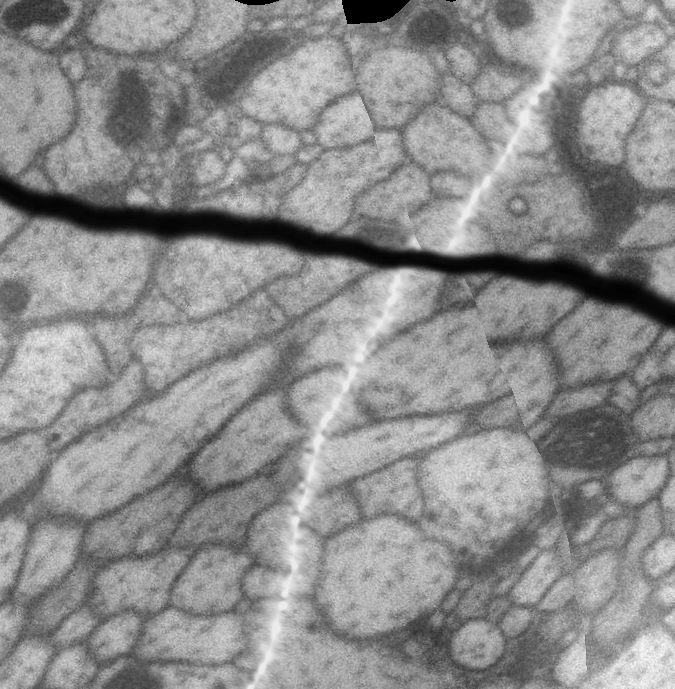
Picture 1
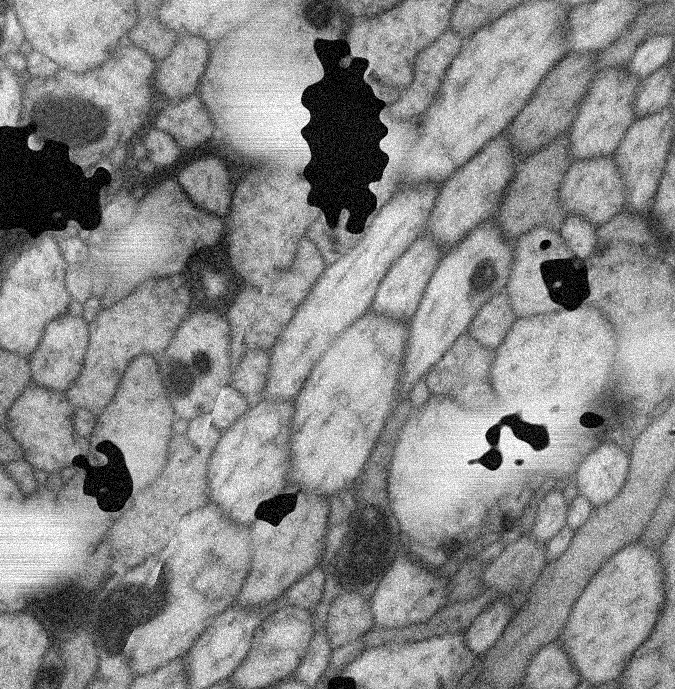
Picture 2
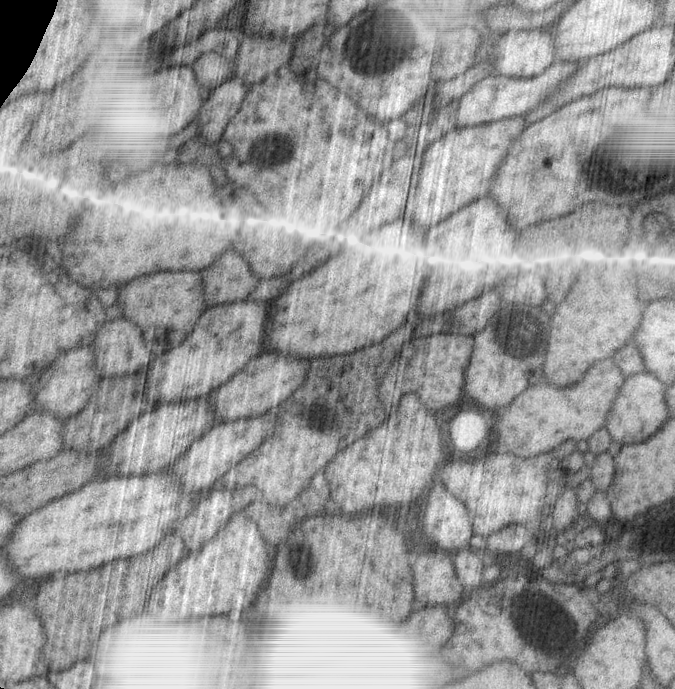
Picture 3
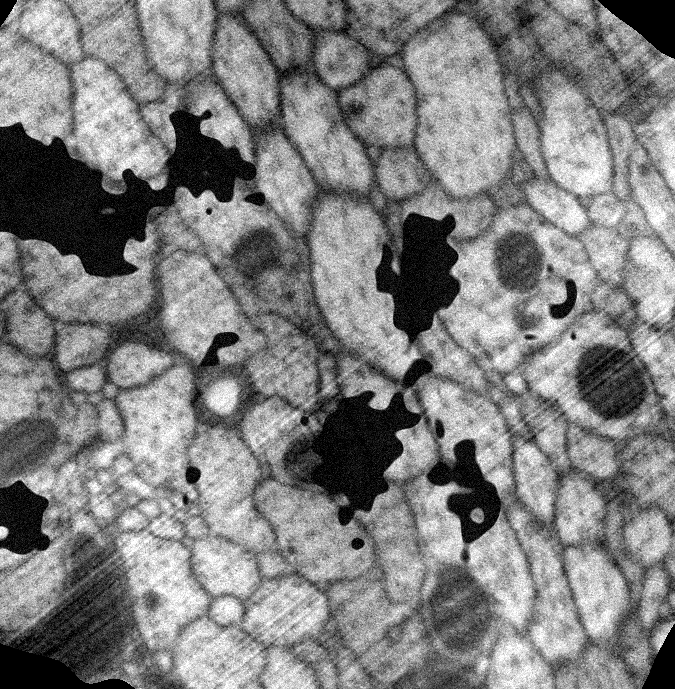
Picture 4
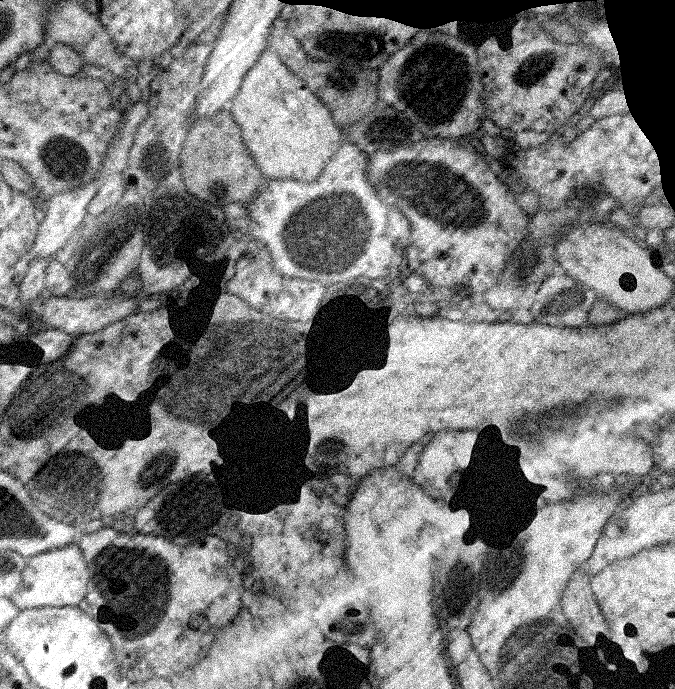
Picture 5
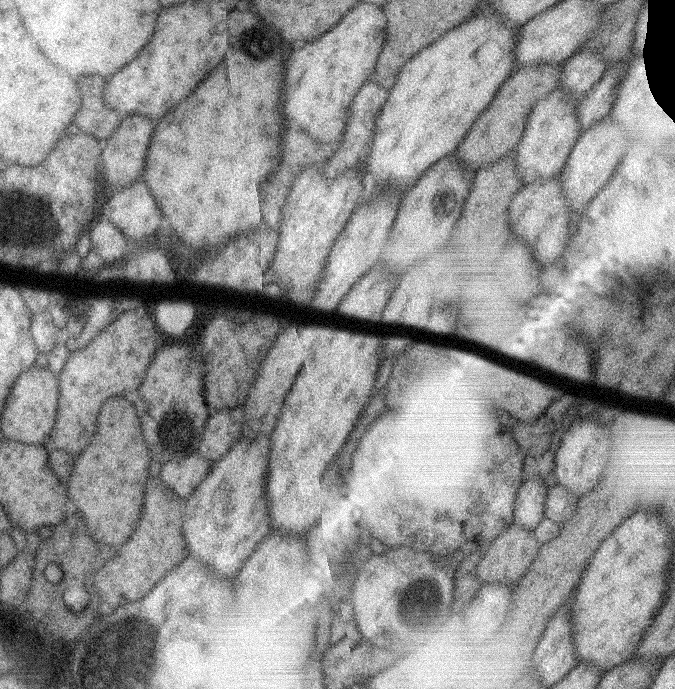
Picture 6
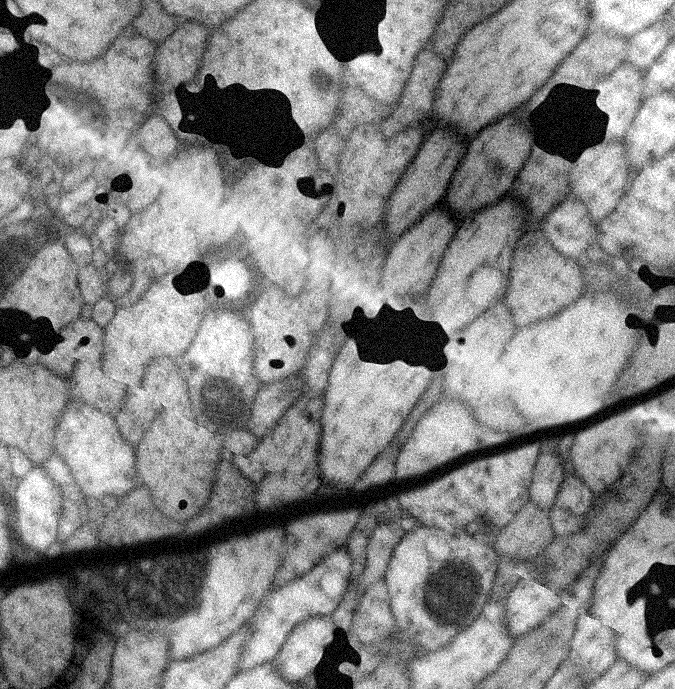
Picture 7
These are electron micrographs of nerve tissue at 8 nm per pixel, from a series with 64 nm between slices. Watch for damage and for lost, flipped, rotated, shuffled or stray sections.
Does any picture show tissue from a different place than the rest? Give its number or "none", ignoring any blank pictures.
5

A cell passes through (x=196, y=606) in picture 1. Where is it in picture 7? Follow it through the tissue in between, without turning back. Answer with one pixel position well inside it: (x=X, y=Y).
(x=599, y=176)

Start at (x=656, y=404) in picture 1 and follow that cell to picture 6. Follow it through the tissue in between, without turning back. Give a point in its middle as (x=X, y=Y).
(x=342, y=669)

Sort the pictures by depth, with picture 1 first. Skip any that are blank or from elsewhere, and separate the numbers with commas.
1, 2, 6, 7, 3, 4

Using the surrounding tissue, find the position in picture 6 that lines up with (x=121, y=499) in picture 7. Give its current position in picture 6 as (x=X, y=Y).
(x=59, y=530)

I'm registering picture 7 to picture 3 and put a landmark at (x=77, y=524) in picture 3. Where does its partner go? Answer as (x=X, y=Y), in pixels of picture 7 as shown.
(x=545, y=37)

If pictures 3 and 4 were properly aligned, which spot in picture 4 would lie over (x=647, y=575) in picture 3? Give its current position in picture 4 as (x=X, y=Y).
(x=53, y=558)

